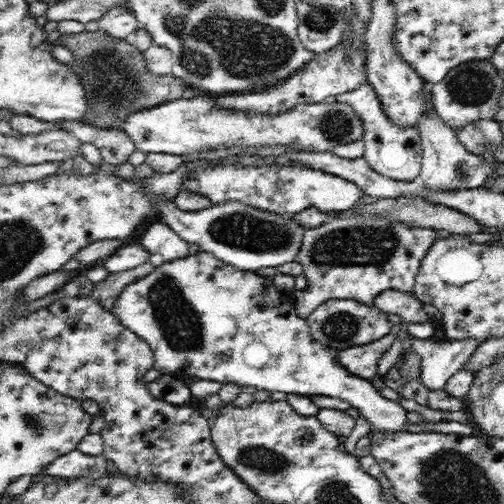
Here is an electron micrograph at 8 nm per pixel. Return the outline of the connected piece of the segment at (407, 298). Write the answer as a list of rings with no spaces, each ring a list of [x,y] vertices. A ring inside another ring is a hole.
[[[387,288],[375,296],[374,303],[388,314],[398,314],[404,322],[426,322],[428,315],[424,303],[412,290]]]

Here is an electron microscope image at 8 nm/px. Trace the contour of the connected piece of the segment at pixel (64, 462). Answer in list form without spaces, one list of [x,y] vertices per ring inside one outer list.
[[[77,448],[52,460],[42,470],[41,475],[68,478],[68,476],[102,476],[107,471],[106,458],[103,455],[90,456]]]

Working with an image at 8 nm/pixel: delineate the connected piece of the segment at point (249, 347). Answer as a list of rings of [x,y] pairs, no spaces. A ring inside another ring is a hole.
[[[199,250],[195,254],[186,255],[182,258],[175,258],[170,262],[158,266],[157,270],[148,278],[142,281],[134,282],[130,286],[124,288],[124,292],[116,306],[114,306],[114,313],[118,314],[120,321],[124,325],[130,327],[140,337],[146,339],[146,342],[154,350],[154,356],[156,357],[155,367],[158,370],[162,370],[164,373],[180,372],[182,370],[183,378],[198,376],[198,379],[214,379],[223,383],[237,384],[239,387],[256,387],[258,390],[269,390],[271,393],[280,391],[285,393],[298,393],[299,395],[307,394],[319,394],[324,396],[331,396],[332,398],[339,398],[344,400],[346,405],[353,406],[359,410],[359,414],[363,416],[367,421],[370,428],[370,433],[375,434],[400,434],[402,432],[408,432],[410,430],[410,422],[408,421],[408,411],[400,405],[396,400],[390,400],[380,395],[379,390],[372,384],[372,380],[361,379],[348,374],[333,364],[333,352],[328,348],[324,348],[321,344],[318,344],[311,335],[311,330],[307,325],[307,322],[297,315],[295,310],[295,297],[293,294],[282,294],[277,288],[274,282],[275,278],[270,276],[264,276],[264,274],[256,274],[254,271],[242,271],[233,268],[225,262],[218,260],[209,251]]]

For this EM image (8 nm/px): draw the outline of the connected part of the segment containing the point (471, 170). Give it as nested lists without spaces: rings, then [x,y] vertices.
[[[423,79],[419,92],[423,94],[423,105],[417,116],[416,127],[421,137],[422,162],[419,177],[426,185],[436,189],[449,189],[454,187],[481,187],[486,186],[492,176],[500,170],[500,162],[487,163],[472,154],[459,140],[458,134],[454,133],[444,122],[436,111],[434,103],[434,85],[428,79]]]

